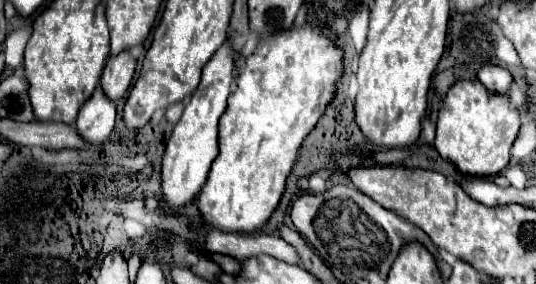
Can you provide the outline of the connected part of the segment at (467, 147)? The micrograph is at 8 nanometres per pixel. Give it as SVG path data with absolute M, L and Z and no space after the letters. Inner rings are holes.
M458 80L444 98L444 110L438 114L436 150L452 162L464 176L486 178L500 174L510 160L510 148L520 128L520 116L510 108L508 96L488 96L480 82Z

